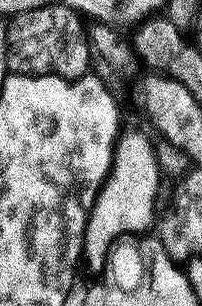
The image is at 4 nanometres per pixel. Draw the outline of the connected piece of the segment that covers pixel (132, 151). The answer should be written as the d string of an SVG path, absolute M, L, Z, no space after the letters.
M141 132L120 133L117 146L113 150L113 165L109 176L96 200L92 201L85 222L85 246L83 264L94 274L105 271L105 261L113 245L123 236L145 234L154 227L157 212L157 191L161 188L163 177L157 164L157 150L154 141L148 140Z

